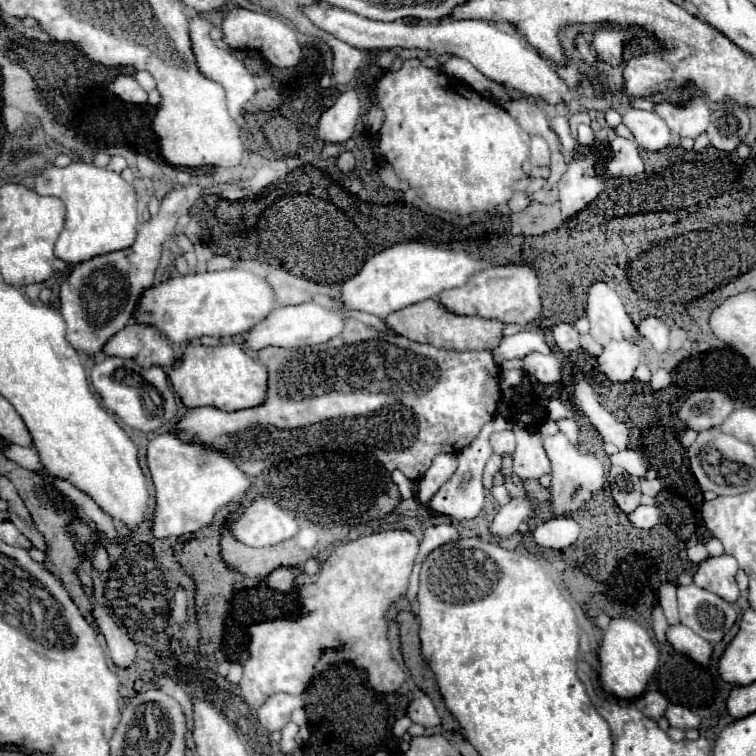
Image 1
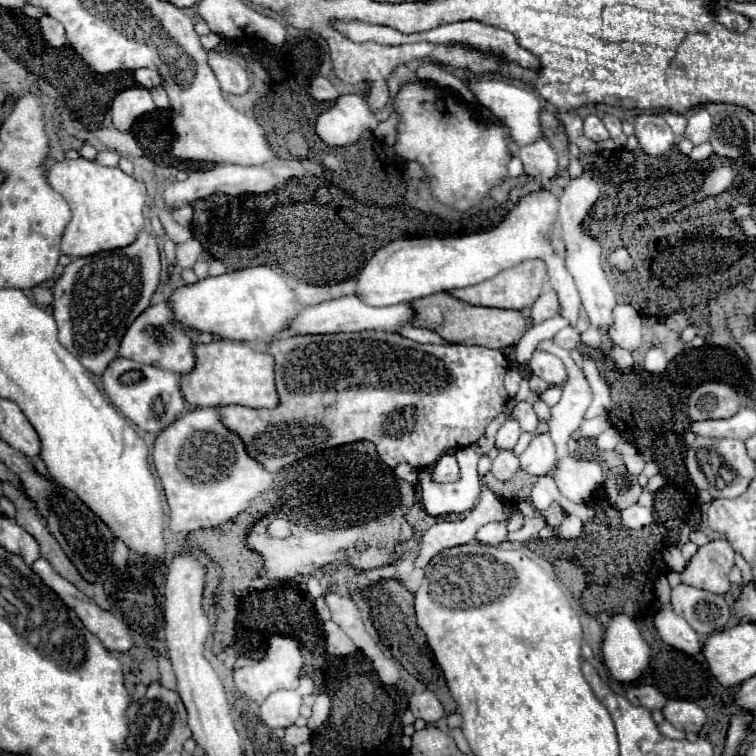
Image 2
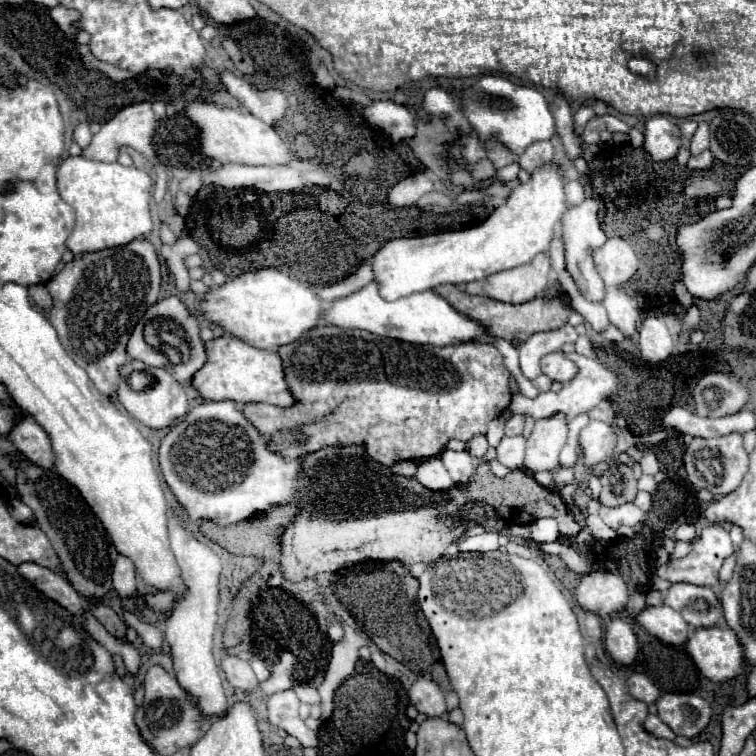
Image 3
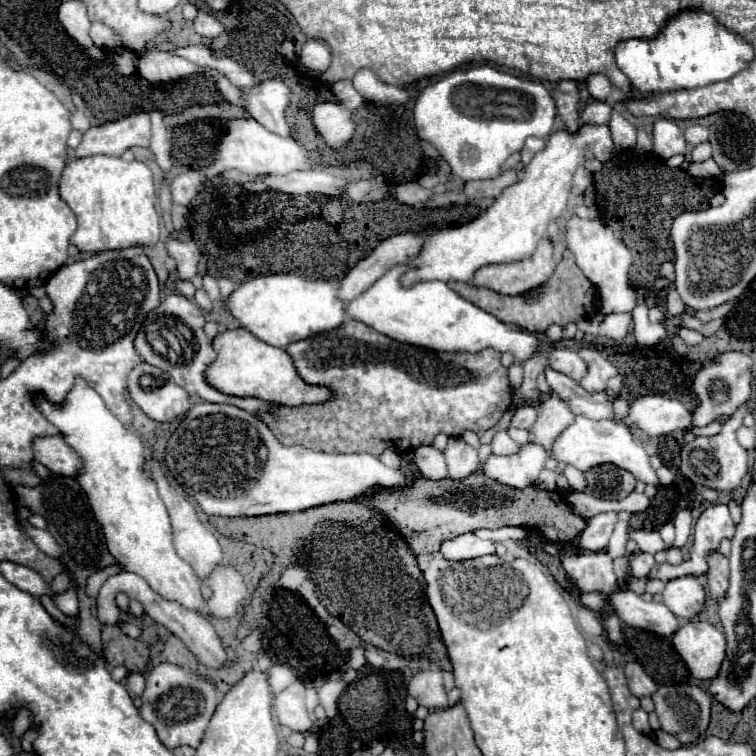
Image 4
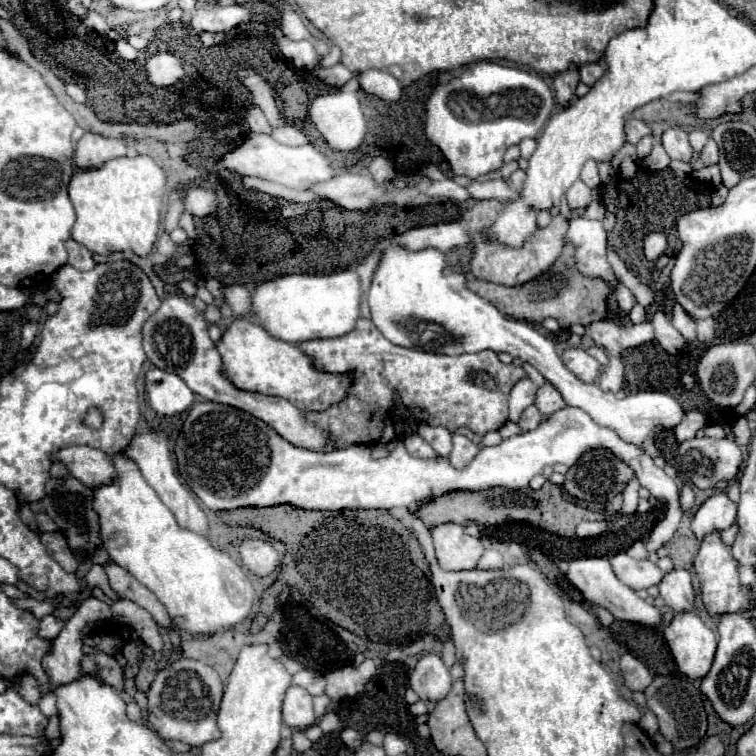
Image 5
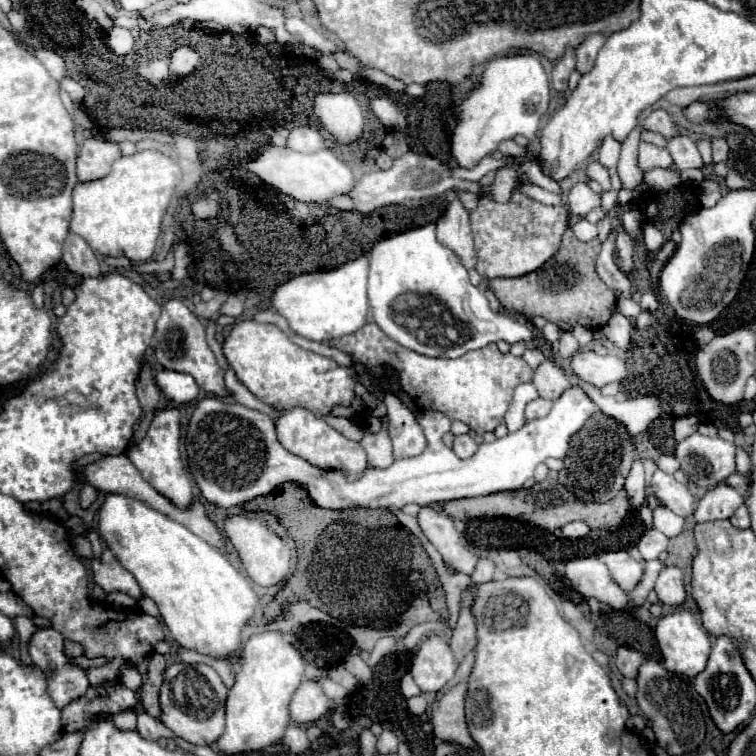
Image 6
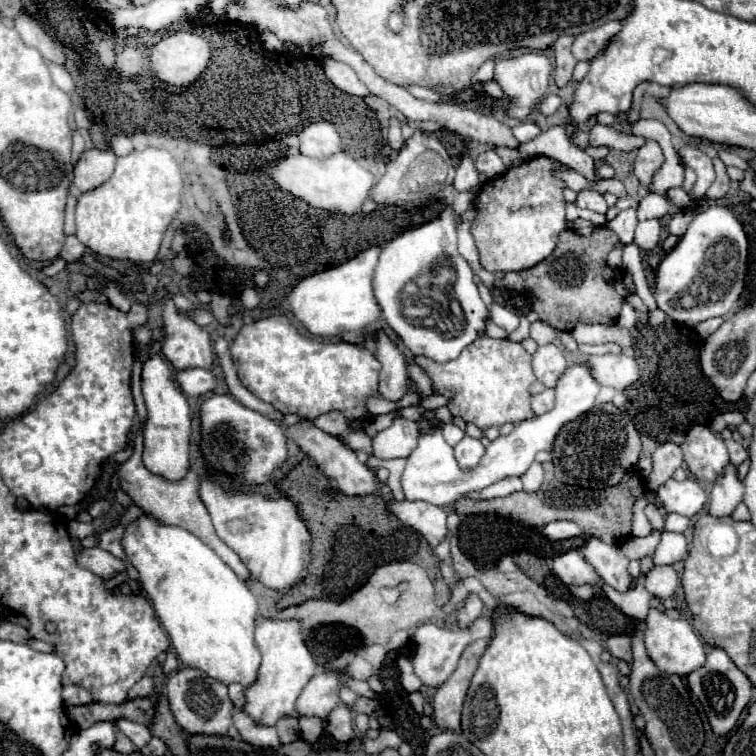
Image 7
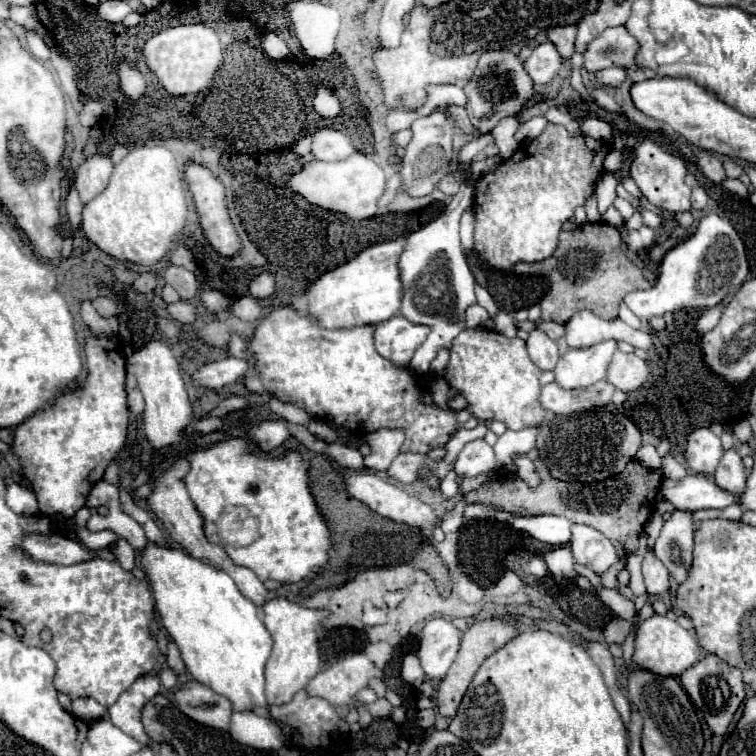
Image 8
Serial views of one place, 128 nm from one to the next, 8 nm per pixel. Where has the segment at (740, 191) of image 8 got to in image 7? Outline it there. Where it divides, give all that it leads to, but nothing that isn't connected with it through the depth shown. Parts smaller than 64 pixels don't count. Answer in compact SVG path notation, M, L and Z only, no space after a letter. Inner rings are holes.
M714 158L714 168L716 168L716 180L712 182L712 186L708 188L706 192L706 198L708 200L716 200L716 198L722 198L726 196L726 192L730 190L730 178L726 174L726 166L720 158Z

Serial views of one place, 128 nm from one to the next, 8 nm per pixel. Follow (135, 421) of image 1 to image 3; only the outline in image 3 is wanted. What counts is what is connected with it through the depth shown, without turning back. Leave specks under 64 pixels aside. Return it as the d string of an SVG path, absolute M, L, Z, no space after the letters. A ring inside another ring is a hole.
M132 360L128 362L124 368L122 368L122 382L120 382L120 388L118 388L118 400L122 402L122 406L136 418L140 420L142 424L150 426L150 428L166 428L166 426L172 426L172 422L178 422L186 416L188 412L188 398L186 398L186 392L184 388L174 380L174 376L166 370L166 368L152 368L140 360ZM134 370L144 370L144 372L150 372L156 382L154 386L142 390L142 392L134 392L130 386L128 386L128 376L130 372Z

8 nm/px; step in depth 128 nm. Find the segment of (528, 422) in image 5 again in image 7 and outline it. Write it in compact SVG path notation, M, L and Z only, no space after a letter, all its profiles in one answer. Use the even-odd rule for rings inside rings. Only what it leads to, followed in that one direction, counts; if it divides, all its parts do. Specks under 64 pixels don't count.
M546 388L544 392L540 392L540 394L536 394L536 396L532 398L532 410L534 410L536 414L548 412L552 406L554 406L554 390L552 390L552 388Z

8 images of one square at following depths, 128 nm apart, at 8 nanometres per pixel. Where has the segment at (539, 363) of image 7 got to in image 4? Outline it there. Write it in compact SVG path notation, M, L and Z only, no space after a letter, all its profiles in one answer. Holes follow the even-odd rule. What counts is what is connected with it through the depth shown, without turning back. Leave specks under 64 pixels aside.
M546 396L538 406L538 420L534 424L534 428L530 430L530 440L536 440L538 444L544 444L548 448L548 444L552 444L552 440L556 440L556 436L574 420L574 414L570 412L570 408L558 398L558 396Z

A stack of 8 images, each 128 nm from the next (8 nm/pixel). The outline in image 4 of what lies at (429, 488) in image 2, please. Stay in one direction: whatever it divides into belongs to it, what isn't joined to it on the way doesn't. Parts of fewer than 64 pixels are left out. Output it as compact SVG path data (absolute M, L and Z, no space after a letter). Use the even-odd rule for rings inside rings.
M418 446L412 450L412 454L414 454L414 464L420 468L420 474L424 478L438 480L448 476L444 454L434 446Z

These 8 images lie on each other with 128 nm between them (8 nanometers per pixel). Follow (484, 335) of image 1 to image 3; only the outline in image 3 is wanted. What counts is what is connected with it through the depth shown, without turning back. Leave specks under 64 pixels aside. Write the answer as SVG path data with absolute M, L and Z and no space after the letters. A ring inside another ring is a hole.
M442 284L436 288L436 292L440 292L458 312L468 312L468 316L476 316L476 320L480 320L482 324L488 324L488 328L492 328L492 336L504 338L510 342L514 342L514 340L524 342L536 332L558 330L568 322L568 316L574 312L574 308L570 306L570 302L564 294L556 294L552 300L540 296L540 298L534 298L524 304L506 304L506 302L498 302L494 298L466 294L462 288L458 288L454 284Z

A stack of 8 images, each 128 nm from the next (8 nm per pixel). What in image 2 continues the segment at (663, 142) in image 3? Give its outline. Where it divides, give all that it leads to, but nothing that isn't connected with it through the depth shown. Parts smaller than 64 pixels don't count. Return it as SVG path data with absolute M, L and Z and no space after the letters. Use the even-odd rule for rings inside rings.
M640 114L634 122L640 148L650 156L662 156L674 146L674 132L660 114Z

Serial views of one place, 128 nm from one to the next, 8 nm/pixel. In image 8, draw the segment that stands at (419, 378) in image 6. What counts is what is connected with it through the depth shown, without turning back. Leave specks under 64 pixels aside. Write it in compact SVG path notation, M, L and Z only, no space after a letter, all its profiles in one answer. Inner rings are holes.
M464 328L454 340L450 348L450 362L446 368L446 382L460 392L468 400L468 410L474 412L478 420L500 420L504 422L510 430L522 430L522 428L532 428L540 426L548 412L540 406L540 378L542 370L530 360L526 352L526 342L520 338L506 338L504 334L488 328Z

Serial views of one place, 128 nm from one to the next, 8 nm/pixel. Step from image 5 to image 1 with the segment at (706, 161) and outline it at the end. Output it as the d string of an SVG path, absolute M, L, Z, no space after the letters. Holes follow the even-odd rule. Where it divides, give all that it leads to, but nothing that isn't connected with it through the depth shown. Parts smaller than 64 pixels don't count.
M702 96L692 98L684 108L676 104L658 104L656 114L666 120L668 128L680 138L696 138L706 132L710 122L710 108Z

